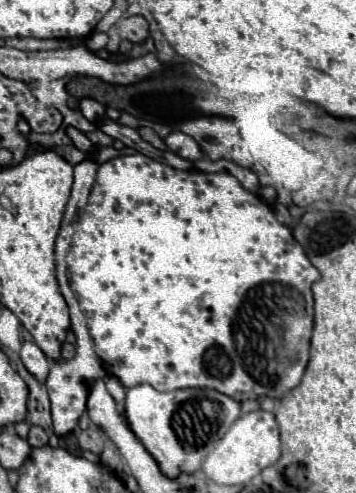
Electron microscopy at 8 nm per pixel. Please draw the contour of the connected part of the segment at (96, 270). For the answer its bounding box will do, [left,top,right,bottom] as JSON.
[66,153,320,401]

